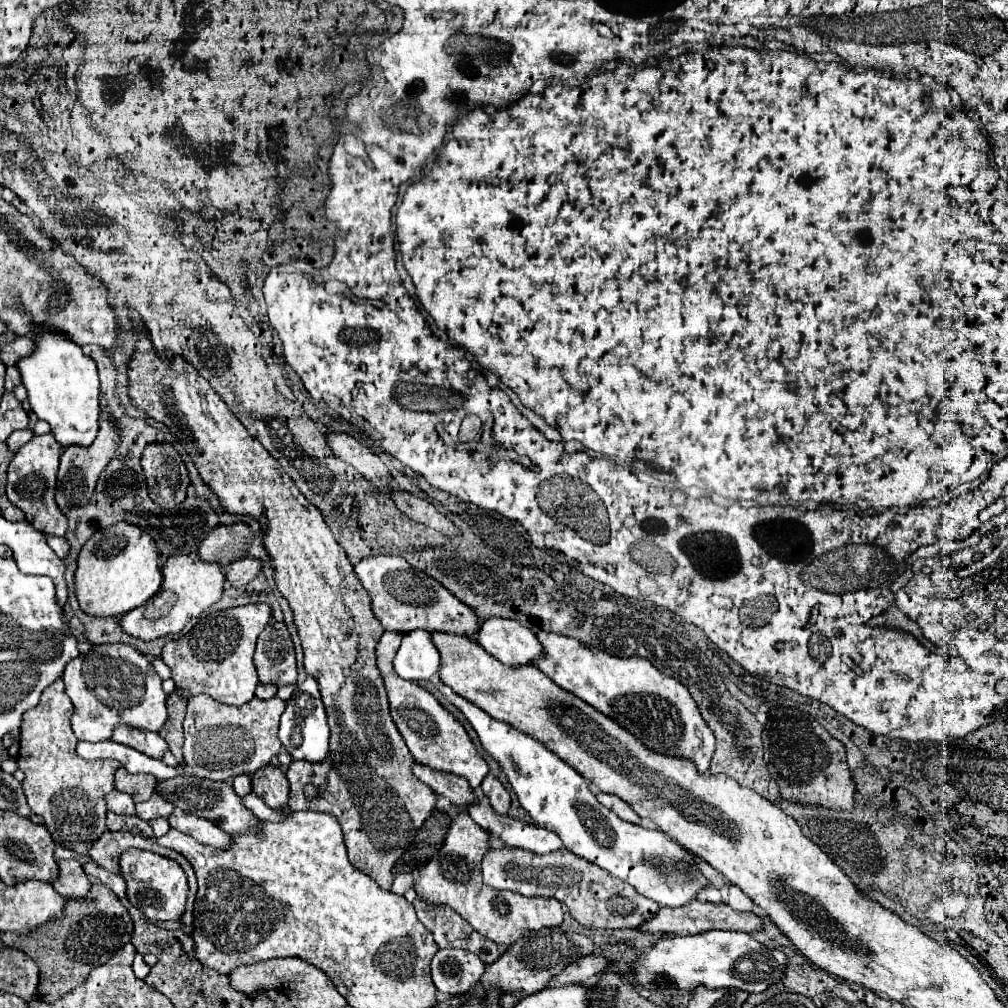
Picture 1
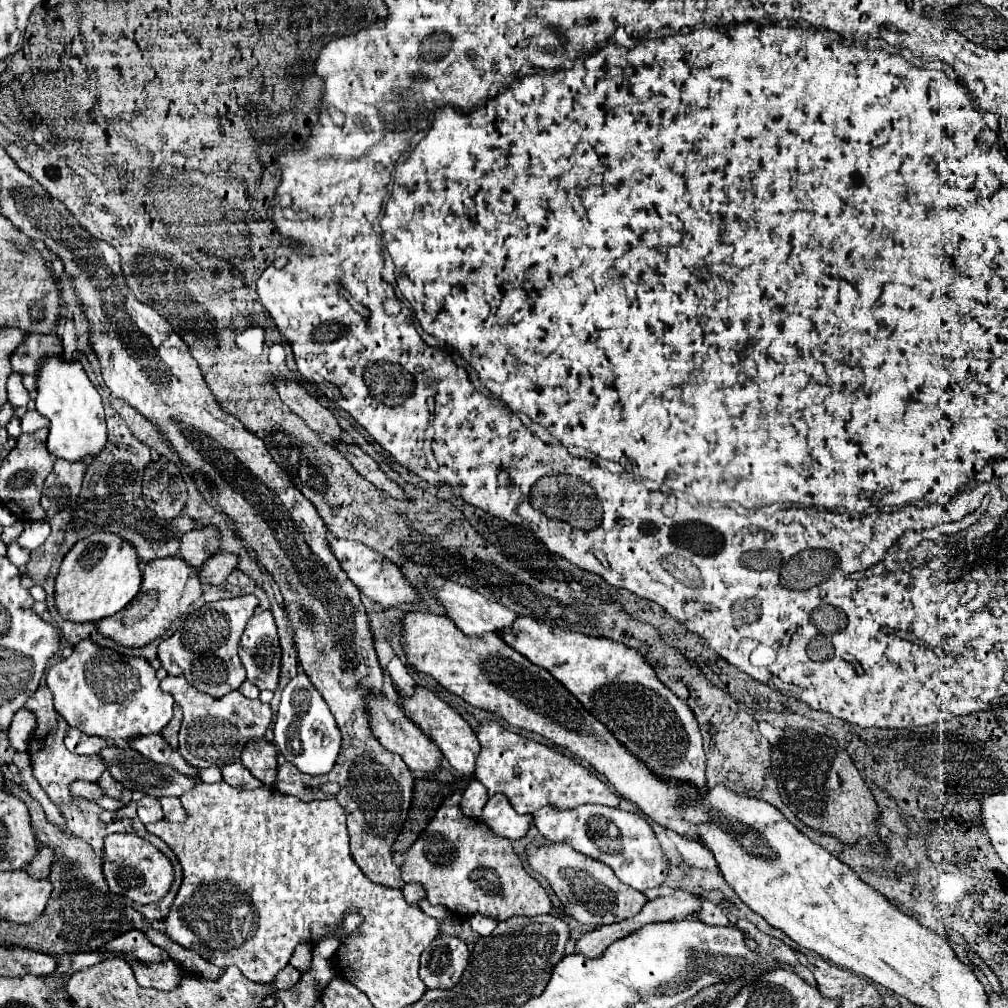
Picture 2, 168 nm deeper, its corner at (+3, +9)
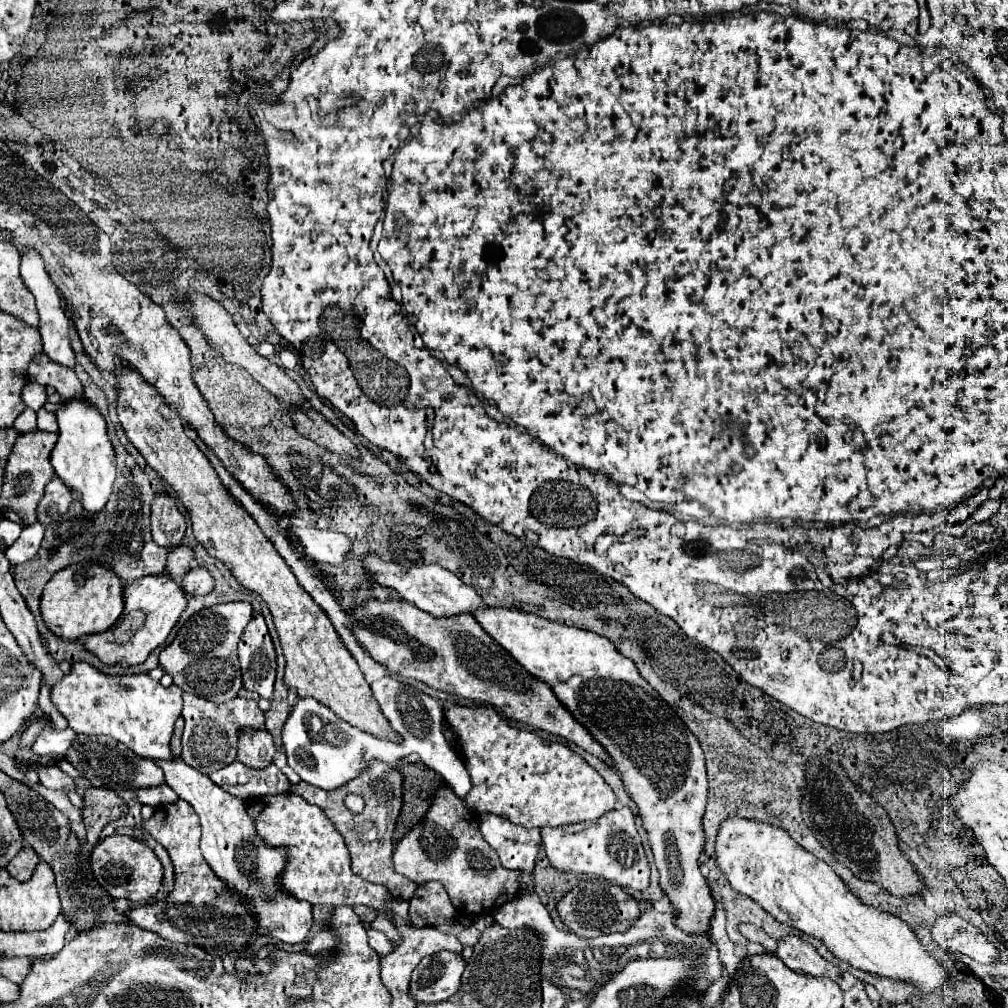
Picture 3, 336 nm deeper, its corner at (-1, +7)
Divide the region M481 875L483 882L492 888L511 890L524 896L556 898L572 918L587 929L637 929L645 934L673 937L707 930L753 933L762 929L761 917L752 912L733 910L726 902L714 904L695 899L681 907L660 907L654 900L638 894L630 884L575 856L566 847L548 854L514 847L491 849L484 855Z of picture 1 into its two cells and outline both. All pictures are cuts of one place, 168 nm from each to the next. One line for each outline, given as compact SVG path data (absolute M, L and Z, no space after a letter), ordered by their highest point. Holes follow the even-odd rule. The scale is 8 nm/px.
M514 847L491 849L484 855L481 875L483 882L492 888L511 890L524 896L556 898L572 918L587 929L637 929L660 908L657 902L641 896L630 884L575 856L566 847L548 854Z
M692 900L689 904L681 907L660 907L658 912L651 916L646 923L640 924L637 931L645 934L665 934L666 936L677 936L686 934L700 934L707 930L729 930L737 932L753 933L761 931L762 920L752 912L733 910L726 902L714 904L713 902L700 902Z

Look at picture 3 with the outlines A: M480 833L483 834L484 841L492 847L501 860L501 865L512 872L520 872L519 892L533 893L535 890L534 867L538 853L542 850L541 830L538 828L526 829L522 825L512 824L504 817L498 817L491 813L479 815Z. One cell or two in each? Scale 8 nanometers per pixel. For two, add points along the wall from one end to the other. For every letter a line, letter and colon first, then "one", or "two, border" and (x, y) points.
A: one

